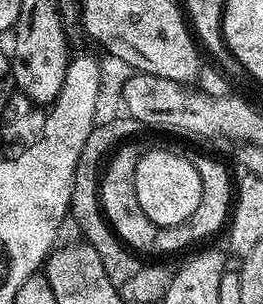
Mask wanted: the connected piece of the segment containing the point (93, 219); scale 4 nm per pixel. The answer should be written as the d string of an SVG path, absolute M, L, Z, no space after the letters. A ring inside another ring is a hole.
M128 115L113 117L110 121L94 124L91 135L87 135L87 143L83 143L83 155L79 155L79 163L75 167L73 186L71 187L71 203L69 212L71 221L81 228L84 240L99 253L103 268L107 273L107 279L115 286L127 283L135 271L139 271L143 264L142 258L137 257L136 252L130 251L121 244L121 240L114 235L106 221L104 213L101 212L101 195L99 192L99 170L103 162L112 154L118 145L126 139L133 139L137 132L142 132L143 126L140 122Z

